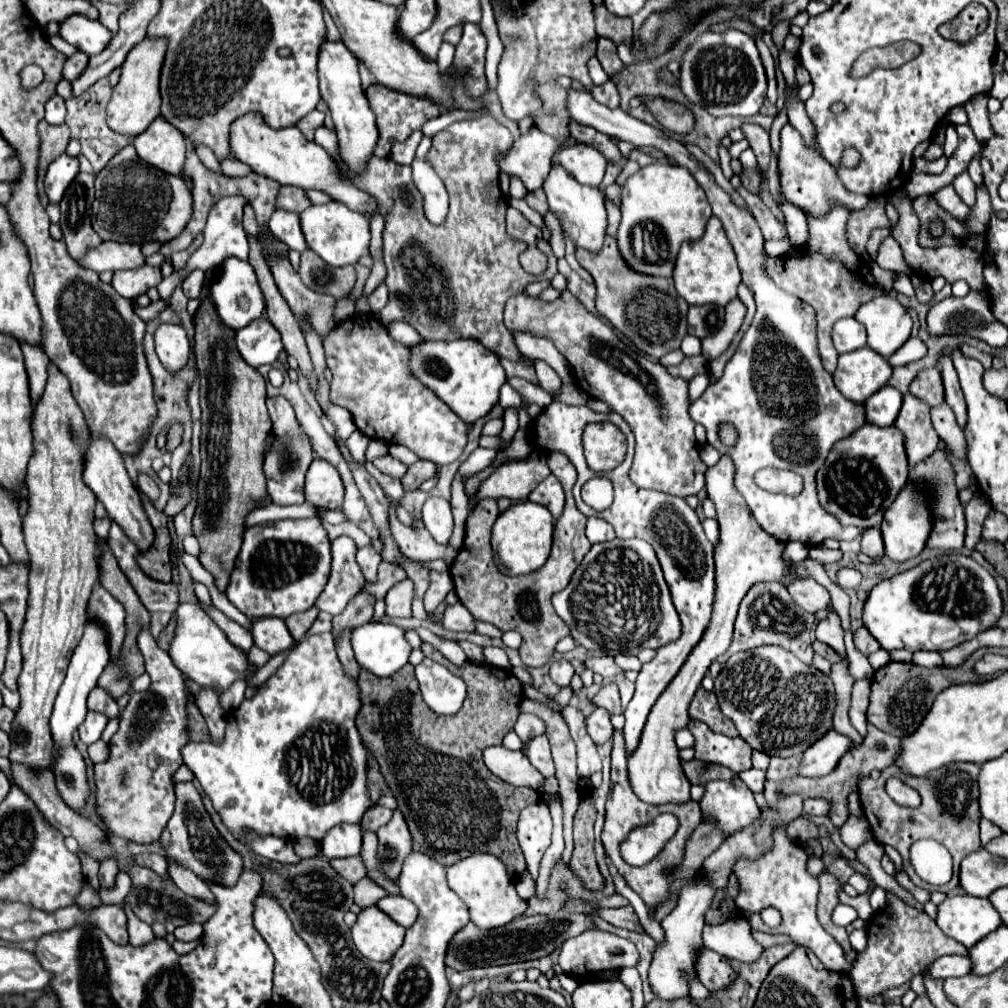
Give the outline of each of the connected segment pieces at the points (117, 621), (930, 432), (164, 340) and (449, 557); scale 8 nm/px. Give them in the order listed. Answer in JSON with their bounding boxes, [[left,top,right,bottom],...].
[[89,586,125,656],[895,394,939,468],[155,324,189,374],[389,506,457,566]]

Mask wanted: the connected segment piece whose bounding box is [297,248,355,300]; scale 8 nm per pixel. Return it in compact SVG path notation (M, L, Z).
M309 248L305 252L301 252L301 262L299 262L297 272L305 286L311 286L315 292L331 294L337 300L345 298L355 284L355 268L353 266L333 268L333 266L325 264Z

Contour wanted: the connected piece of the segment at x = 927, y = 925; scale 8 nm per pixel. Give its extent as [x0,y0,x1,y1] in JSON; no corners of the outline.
[849,892,967,998]

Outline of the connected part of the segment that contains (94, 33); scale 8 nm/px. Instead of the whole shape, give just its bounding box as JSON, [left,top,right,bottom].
[59,14,111,56]

